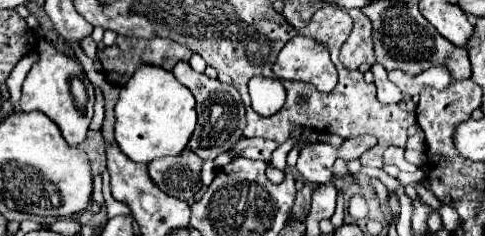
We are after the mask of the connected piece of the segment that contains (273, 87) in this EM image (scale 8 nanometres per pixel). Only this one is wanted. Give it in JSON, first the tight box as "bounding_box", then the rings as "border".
{"bounding_box":[249,77,285,117],"border":[[[253,77],[249,81],[249,93],[253,109],[263,117],[275,115],[285,103],[285,89],[279,79]]]}

